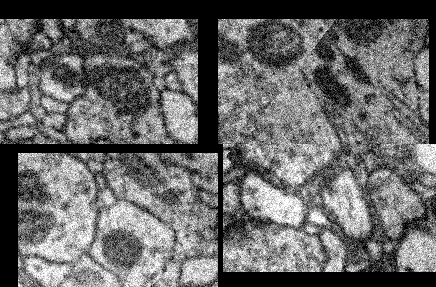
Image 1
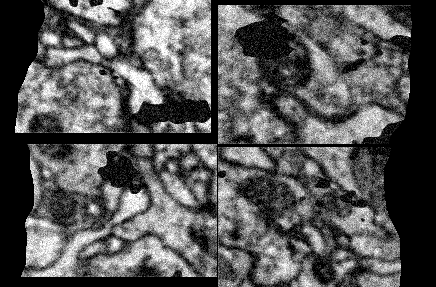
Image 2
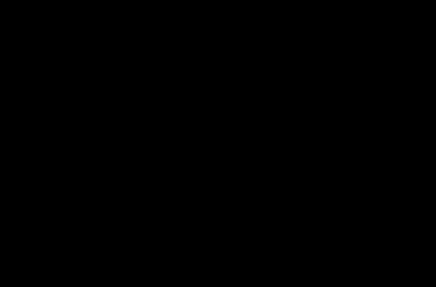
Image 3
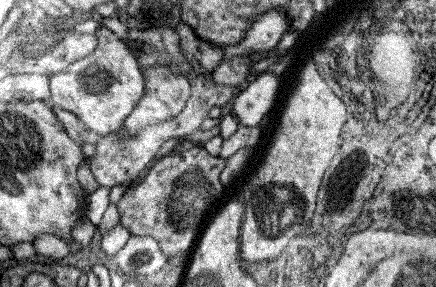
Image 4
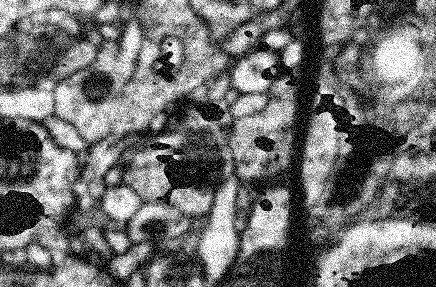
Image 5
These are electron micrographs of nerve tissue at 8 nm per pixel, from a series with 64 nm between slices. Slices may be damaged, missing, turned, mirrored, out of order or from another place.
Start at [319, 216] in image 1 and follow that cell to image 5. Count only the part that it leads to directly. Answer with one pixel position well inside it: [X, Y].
[295, 54]

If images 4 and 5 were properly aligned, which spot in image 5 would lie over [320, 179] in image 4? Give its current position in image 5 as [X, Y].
[329, 172]

